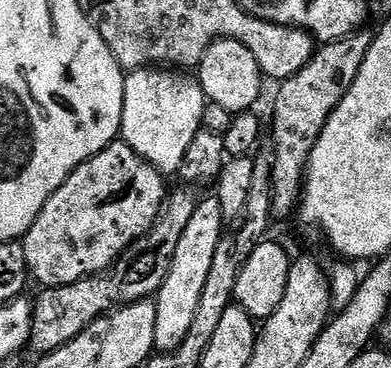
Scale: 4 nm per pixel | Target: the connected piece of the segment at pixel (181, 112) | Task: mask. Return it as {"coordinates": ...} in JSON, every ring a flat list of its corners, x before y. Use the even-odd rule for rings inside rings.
{"coordinates":[[149,66,129,71,124,77,124,109,120,123,120,136,140,157,150,162,165,174,179,173,182,158,186,158,186,150,190,142,194,142,194,134,198,134,204,122,204,91,200,88,199,79,190,77,180,70,165,70,160,66]]}

